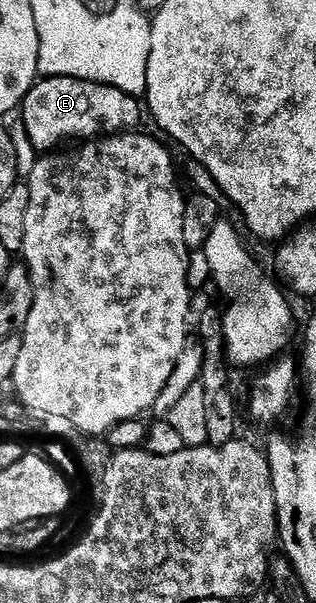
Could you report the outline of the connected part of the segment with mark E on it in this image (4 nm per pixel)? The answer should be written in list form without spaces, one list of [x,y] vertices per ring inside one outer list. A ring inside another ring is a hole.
[[[51,75],[38,78],[19,108],[19,119],[38,153],[53,153],[68,139],[96,141],[110,135],[132,132],[141,123],[143,103],[138,96],[123,93],[106,83]]]

